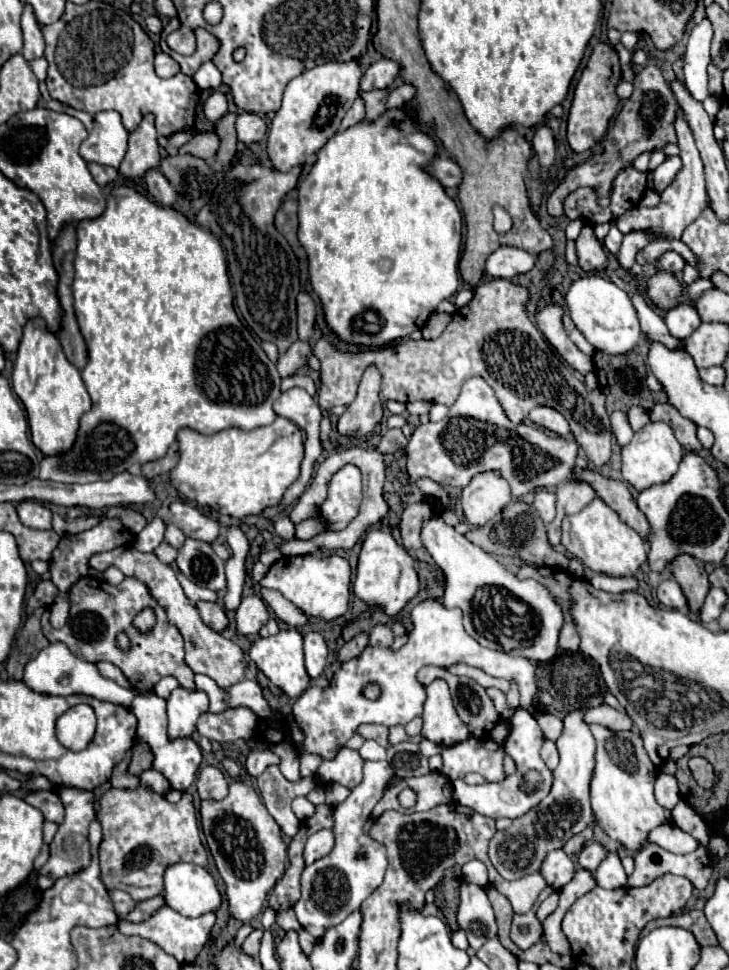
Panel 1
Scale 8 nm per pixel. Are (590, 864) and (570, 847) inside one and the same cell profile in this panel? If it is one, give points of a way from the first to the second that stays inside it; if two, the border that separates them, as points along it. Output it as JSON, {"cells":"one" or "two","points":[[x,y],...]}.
{"cells":"two","points":[[575,858],[577,854],[581,853],[582,849],[588,843],[591,843],[593,840]]}

